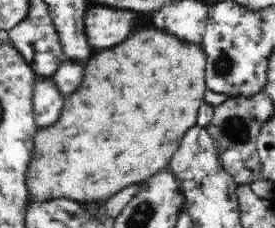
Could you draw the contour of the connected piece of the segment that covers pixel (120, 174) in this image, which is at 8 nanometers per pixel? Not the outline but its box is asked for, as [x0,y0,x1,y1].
[25,27,207,203]

